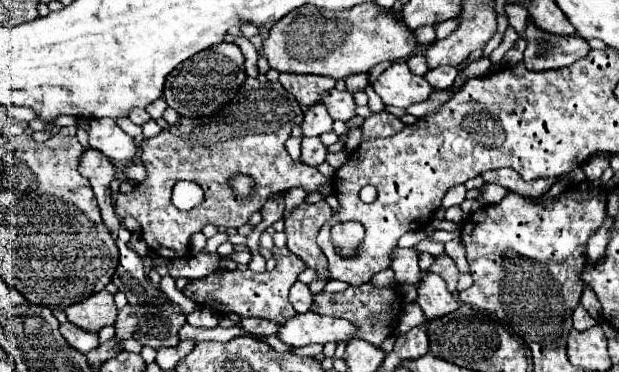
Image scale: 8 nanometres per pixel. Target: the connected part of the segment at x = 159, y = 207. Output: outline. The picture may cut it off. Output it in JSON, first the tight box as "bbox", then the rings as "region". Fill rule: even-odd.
{"bbox":[115,78,327,260],"region":[[[247,78],[235,98],[215,116],[179,118],[179,126],[165,128],[177,132],[161,132],[141,142],[141,162],[147,176],[143,182],[135,184],[131,194],[115,196],[115,212],[119,216],[133,216],[141,224],[143,238],[156,255],[167,260],[187,256],[189,238],[201,232],[203,226],[243,226],[253,212],[263,208],[269,196],[283,194],[295,186],[317,192],[319,186],[327,184],[327,178],[317,168],[293,160],[285,150],[291,126],[303,120],[303,110],[293,94],[283,90],[281,82],[257,82],[261,80]],[[239,172],[249,172],[249,176],[255,178],[253,194],[239,196],[231,190],[229,178]],[[179,180],[197,182],[205,192],[203,202],[189,212],[177,210],[171,202],[171,190]]]}

